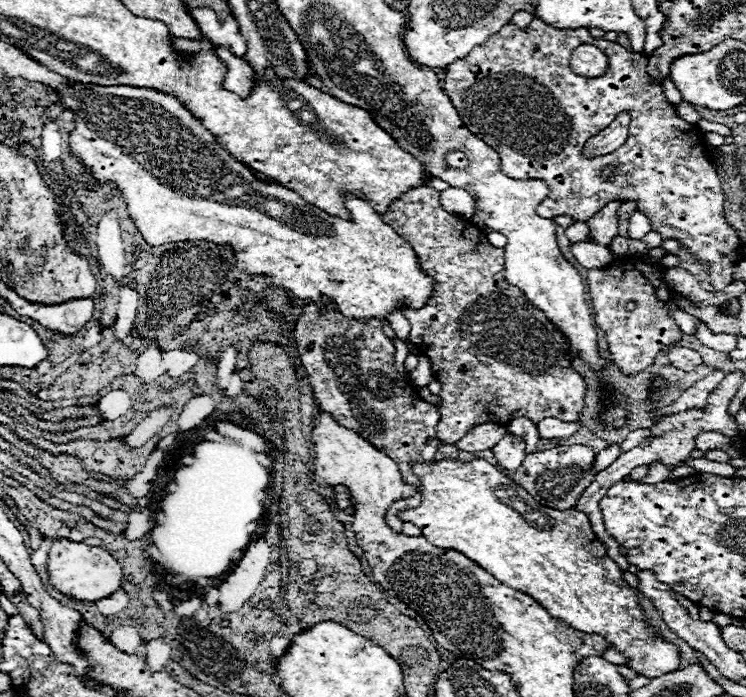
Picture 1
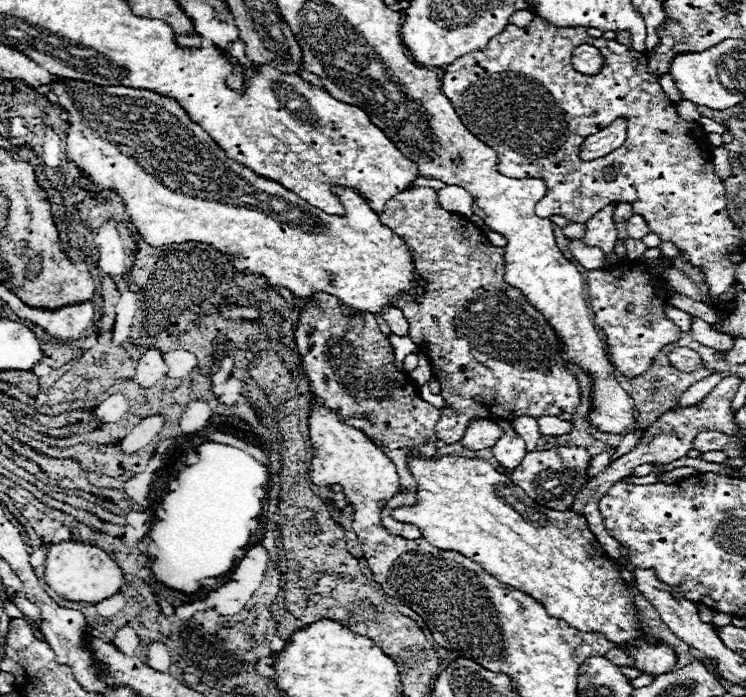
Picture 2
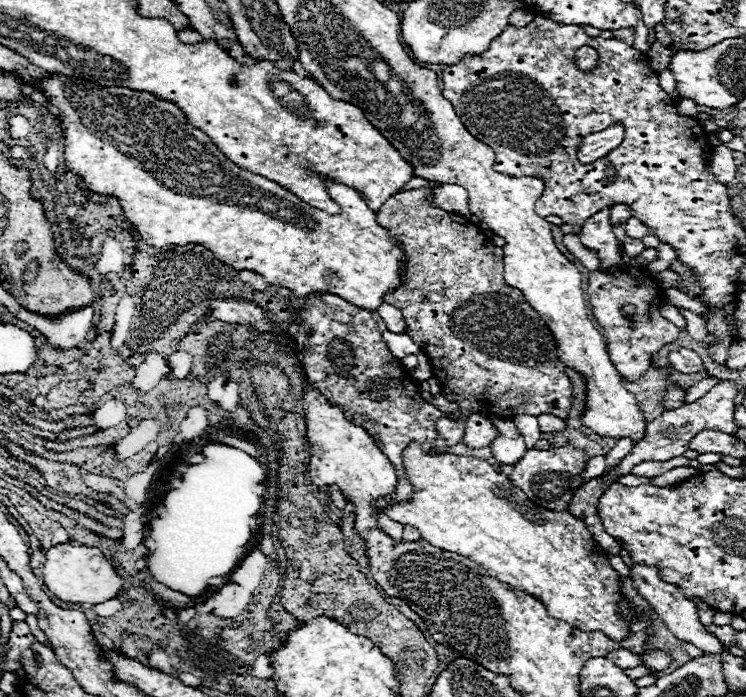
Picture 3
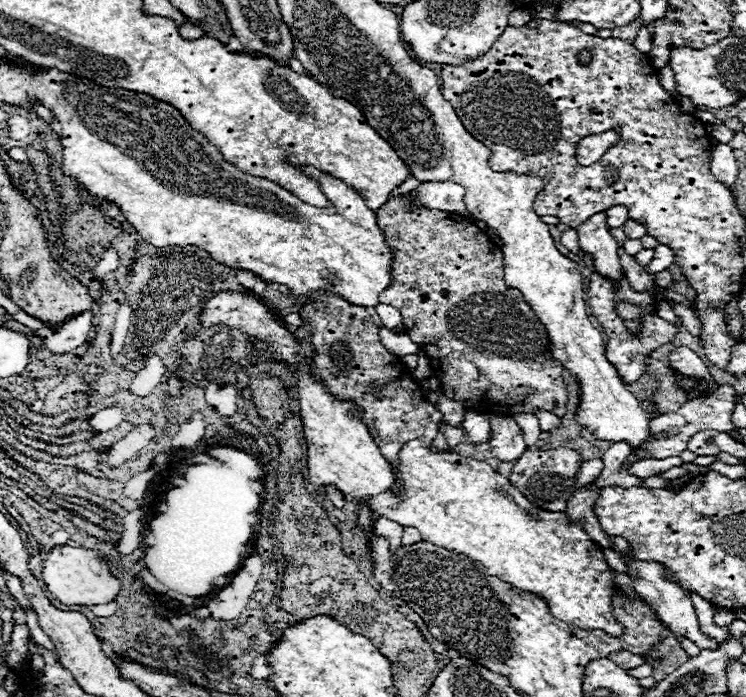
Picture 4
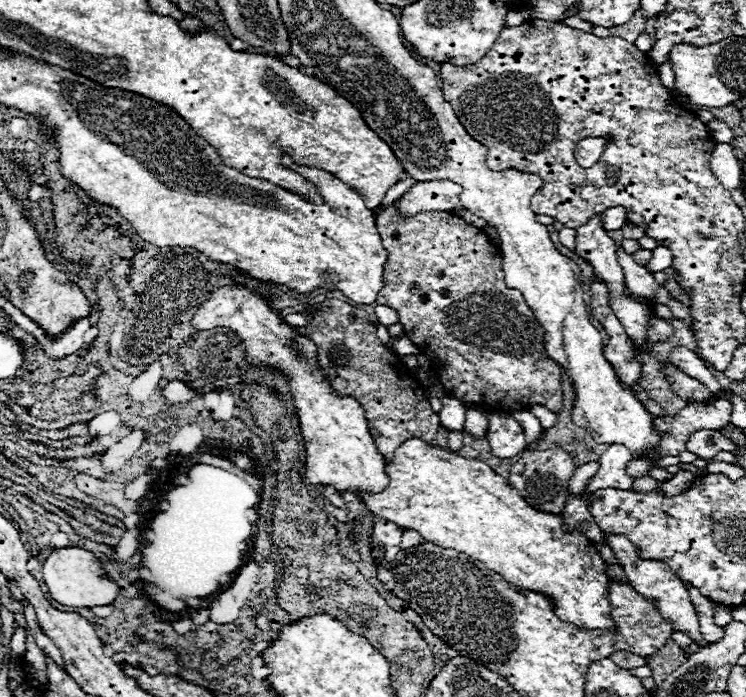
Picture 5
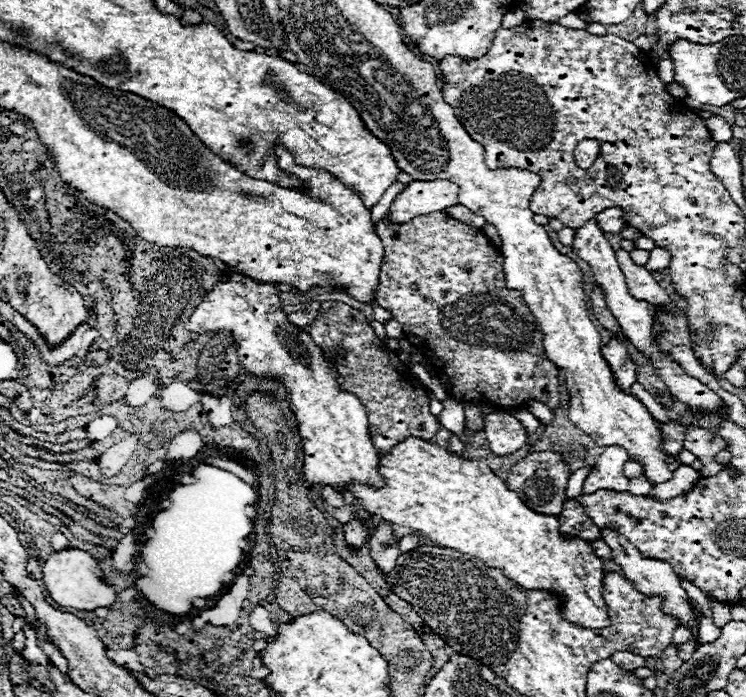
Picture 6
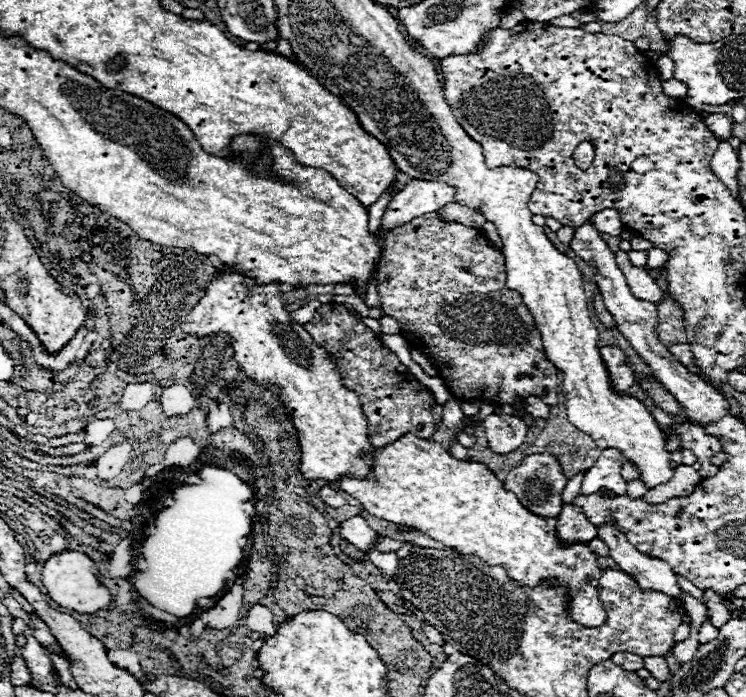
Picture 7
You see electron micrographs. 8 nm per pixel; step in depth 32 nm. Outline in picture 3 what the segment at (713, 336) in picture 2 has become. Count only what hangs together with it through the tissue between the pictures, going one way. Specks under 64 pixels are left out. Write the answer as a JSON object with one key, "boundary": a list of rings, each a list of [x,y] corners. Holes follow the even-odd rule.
{"boundary":[[[678,308],[678,312],[684,316],[684,320],[686,320],[686,328],[688,328],[688,334],[694,338],[694,340],[698,340],[698,342],[708,342],[710,338],[708,338],[708,332],[706,332],[706,324],[704,324],[704,320],[700,318],[700,316],[696,316],[694,312],[688,312],[688,310],[682,310],[682,308]]]}

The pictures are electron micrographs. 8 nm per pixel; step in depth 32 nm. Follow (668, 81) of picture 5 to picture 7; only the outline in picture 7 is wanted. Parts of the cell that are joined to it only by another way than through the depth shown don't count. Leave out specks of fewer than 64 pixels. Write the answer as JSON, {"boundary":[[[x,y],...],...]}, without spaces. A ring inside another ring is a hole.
{"boundary":[[[662,54],[662,56],[658,58],[658,62],[656,62],[656,68],[658,68],[660,80],[668,80],[668,78],[672,78],[672,68],[674,68],[674,62],[672,62],[672,58],[670,58],[670,56]]]}

